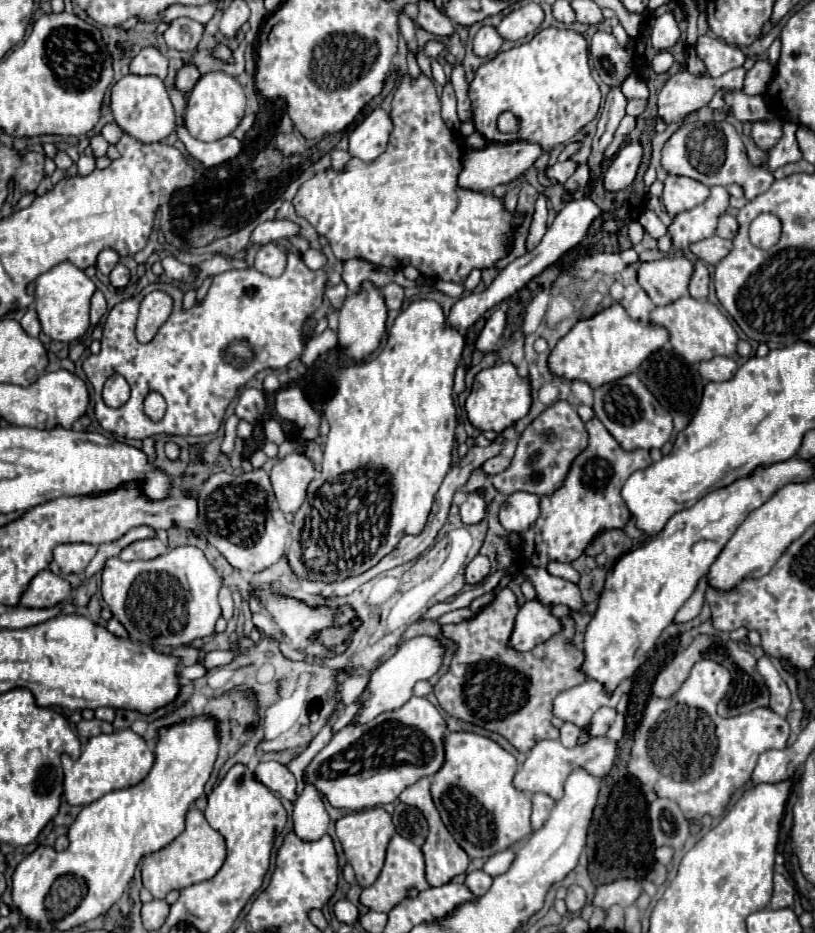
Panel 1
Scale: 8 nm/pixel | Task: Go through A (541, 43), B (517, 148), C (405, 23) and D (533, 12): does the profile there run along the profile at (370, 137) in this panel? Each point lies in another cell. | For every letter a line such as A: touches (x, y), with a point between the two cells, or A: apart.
A: apart
B: apart
C: apart
D: apart

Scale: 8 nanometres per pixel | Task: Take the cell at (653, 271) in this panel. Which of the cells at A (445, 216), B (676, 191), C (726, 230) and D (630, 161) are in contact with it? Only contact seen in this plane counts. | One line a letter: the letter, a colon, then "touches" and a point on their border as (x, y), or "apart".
A: apart
B: apart
C: apart
D: apart

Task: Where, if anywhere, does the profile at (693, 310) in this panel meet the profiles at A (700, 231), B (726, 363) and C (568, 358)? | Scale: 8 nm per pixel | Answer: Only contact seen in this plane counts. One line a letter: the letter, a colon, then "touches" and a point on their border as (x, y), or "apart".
A: apart
B: touches (714, 357)
C: touches (664, 327)

